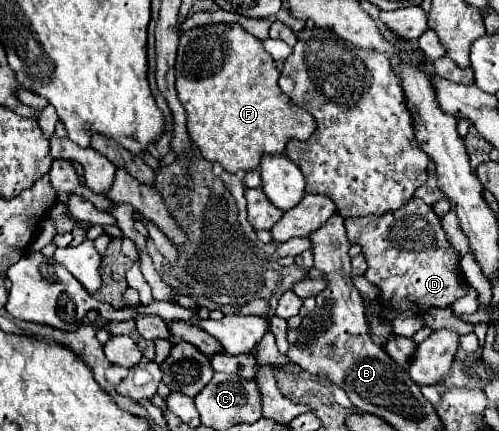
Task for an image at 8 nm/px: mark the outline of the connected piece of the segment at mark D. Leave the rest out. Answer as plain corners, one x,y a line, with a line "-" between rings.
413,198
401,210
387,212
383,216
345,218
345,230
347,240
363,248
363,256
369,266
365,278
380,291
376,300
365,303
371,334
377,344
383,346
393,334
389,324
379,318
381,310
385,310
383,308
415,310
422,314
422,310
426,312
430,308
447,308
465,295
459,252
445,238
441,220
435,216
431,206
421,200

